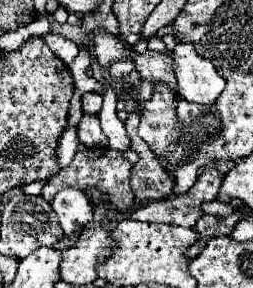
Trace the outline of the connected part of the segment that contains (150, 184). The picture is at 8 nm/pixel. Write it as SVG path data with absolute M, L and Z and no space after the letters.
M133 111L125 121L125 129L131 139L131 149L139 153L139 161L133 165L131 171L131 189L139 201L149 201L149 199L159 201L171 195L173 179L161 167L159 159L151 155L149 145L137 135L137 125L139 125L139 111Z

